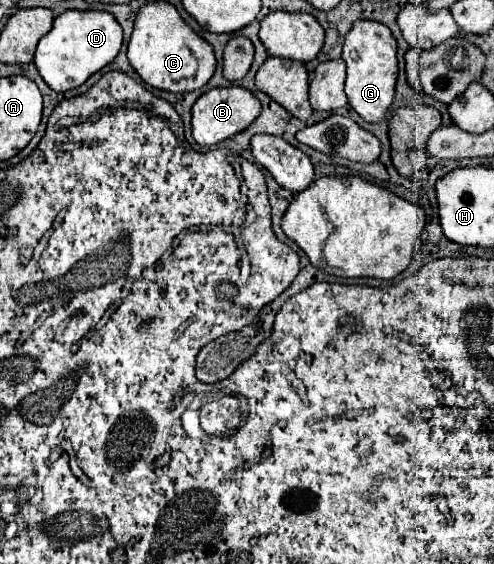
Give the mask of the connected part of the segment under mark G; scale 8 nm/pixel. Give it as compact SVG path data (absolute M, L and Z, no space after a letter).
M355 22L351 32L345 36L341 58L347 64L345 94L349 98L349 104L365 122L381 122L395 98L395 84L399 72L397 40L393 38L391 30L387 26L381 26L381 22Z

